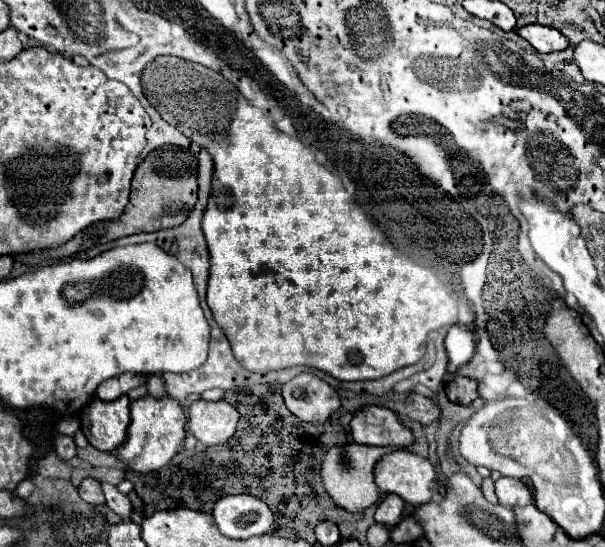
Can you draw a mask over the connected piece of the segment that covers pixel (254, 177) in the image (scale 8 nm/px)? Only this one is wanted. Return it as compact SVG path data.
M161 55L157 59L153 59L151 63L147 63L147 67L141 73L141 87L143 93L147 97L147 101L151 103L151 107L171 125L181 125L181 133L187 135L189 139L193 139L199 147L205 147L205 151L209 151L211 159L213 159L213 189L211 189L211 197L201 221L203 227L203 235L209 247L209 281L207 281L207 305L213 313L213 319L217 321L217 325L223 329L225 337L231 343L233 355L235 359L249 371L255 373L267 373L267 371L275 371L275 369L285 369L285 367L293 367L293 365L307 365L313 369L321 369L329 375L333 375L335 379L341 381L369 381L369 379L381 379L397 369L403 369L407 365L417 363L425 353L423 353L423 345L427 341L429 331L439 331L441 327L451 327L457 323L457 301L449 295L449 291L445 289L445 285L437 279L437 275L411 261L409 257L403 255L395 255L393 245L389 243L389 239L383 235L383 231L373 225L365 213L359 209L359 205L355 205L353 197L345 191L343 183L339 177L335 177L329 169L325 169L323 165L317 163L313 151L309 147L305 147L297 137L289 137L285 133L281 133L275 123L257 107L253 107L239 91L237 87L227 81L221 73L211 71L209 67L203 67L199 63L191 63L179 57L171 57L171 55Z

